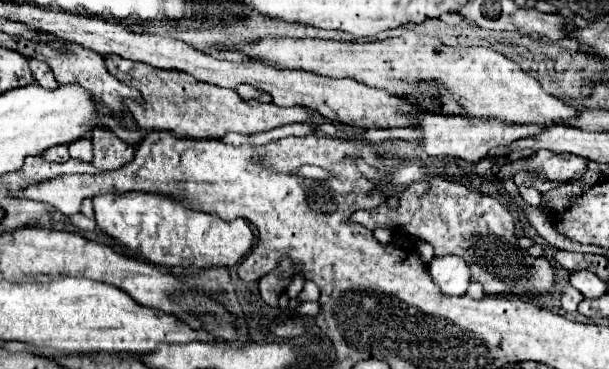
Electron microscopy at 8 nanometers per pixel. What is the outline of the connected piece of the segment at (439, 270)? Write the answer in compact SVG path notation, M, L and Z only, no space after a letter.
M437 256L431 264L431 276L433 282L441 286L443 294L449 296L461 296L467 292L471 284L471 270L461 256Z

